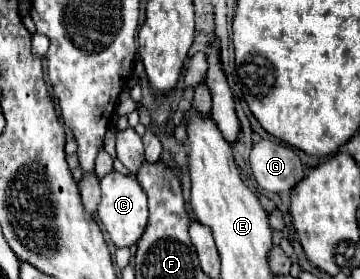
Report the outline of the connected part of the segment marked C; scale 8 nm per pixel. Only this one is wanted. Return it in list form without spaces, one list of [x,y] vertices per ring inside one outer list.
[[[110,171],[106,177],[100,179],[102,201],[98,205],[98,219],[104,231],[110,235],[116,247],[130,247],[136,245],[142,237],[148,221],[148,197],[146,191],[140,187],[134,175],[122,175],[118,171]]]

